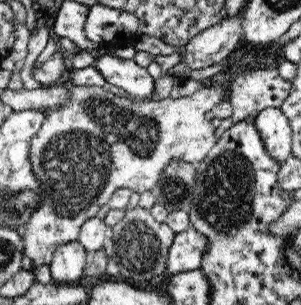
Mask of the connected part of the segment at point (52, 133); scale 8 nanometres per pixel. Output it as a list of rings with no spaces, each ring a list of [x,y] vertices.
[[[69,85],[69,88],[72,91],[72,102],[68,106],[46,112],[29,150],[31,165],[42,186],[44,201],[28,219],[23,236],[24,254],[32,263],[30,273],[34,273],[34,276],[39,266],[50,264],[59,246],[77,240],[84,222],[97,216],[100,207],[110,201],[116,190],[124,188],[140,194],[152,191],[170,162],[202,162],[217,142],[214,136],[216,123],[206,120],[206,112],[230,96],[229,88],[202,87],[192,96],[135,101],[113,94],[108,87]]]

